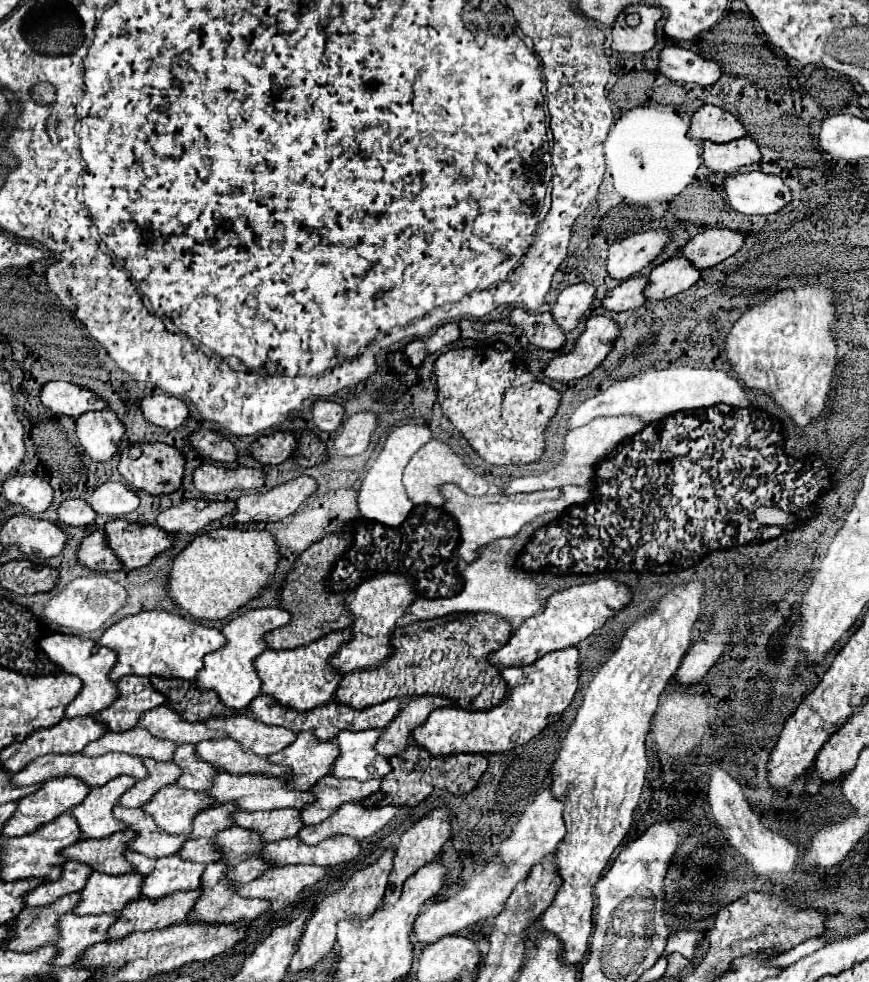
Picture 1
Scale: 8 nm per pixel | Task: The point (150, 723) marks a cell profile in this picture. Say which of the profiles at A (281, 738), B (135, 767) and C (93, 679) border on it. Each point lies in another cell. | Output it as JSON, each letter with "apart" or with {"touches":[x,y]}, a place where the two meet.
{"A":{"touches":[215,729]},"B":"apart","C":"apart"}

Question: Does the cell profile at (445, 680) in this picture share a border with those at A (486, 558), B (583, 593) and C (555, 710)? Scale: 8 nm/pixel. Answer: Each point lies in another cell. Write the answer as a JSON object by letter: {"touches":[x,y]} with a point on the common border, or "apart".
{"A":{"touches":[468,612]},"B":{"touches":[496,650]},"C":{"touches":[492,706]}}

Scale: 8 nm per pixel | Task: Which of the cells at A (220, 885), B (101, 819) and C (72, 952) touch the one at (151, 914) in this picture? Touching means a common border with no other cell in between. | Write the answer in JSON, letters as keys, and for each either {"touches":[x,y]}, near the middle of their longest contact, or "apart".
{"A":{"touches":[192,905]},"B":"apart","C":{"touches":[109,927]}}

